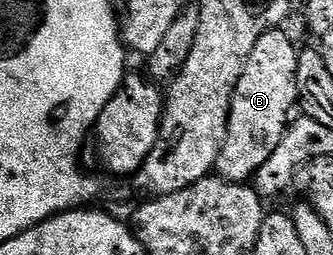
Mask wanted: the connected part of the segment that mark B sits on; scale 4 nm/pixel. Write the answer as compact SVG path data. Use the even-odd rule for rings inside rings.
M272 30L257 38L257 46L253 46L253 54L249 54L245 62L245 70L237 82L229 110L227 133L217 165L218 175L222 179L250 181L277 150L292 119L291 107L294 109L298 101L299 54L300 49L295 48L294 42L283 30Z

